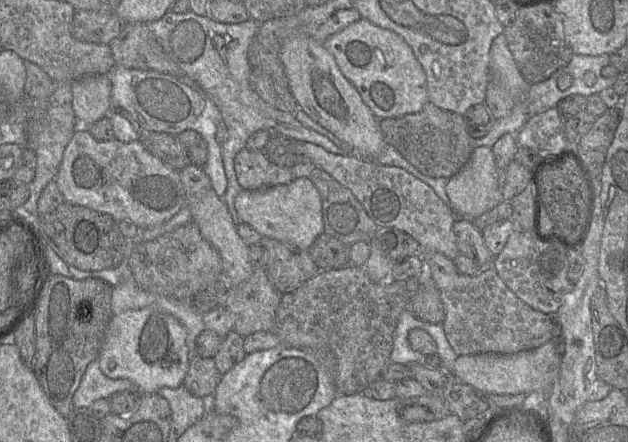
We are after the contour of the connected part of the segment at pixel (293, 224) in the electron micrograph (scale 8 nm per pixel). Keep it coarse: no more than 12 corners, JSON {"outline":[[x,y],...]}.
{"outline":[[310,178],[235,198],[262,237],[309,250],[324,232]]}

